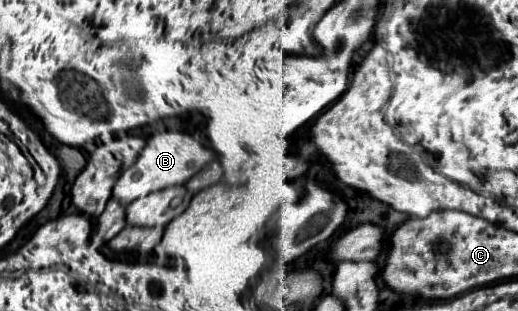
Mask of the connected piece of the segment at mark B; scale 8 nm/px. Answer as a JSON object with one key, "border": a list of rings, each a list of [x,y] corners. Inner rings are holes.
{"border":[[[171,130],[171,132],[161,132],[155,134],[147,140],[145,150],[139,154],[137,162],[121,174],[113,188],[113,196],[121,200],[123,204],[133,202],[135,198],[147,196],[151,192],[185,184],[193,174],[197,174],[205,164],[209,164],[215,158],[215,152],[211,148],[205,148],[199,140],[195,140],[193,134],[181,132],[181,130]]]}

